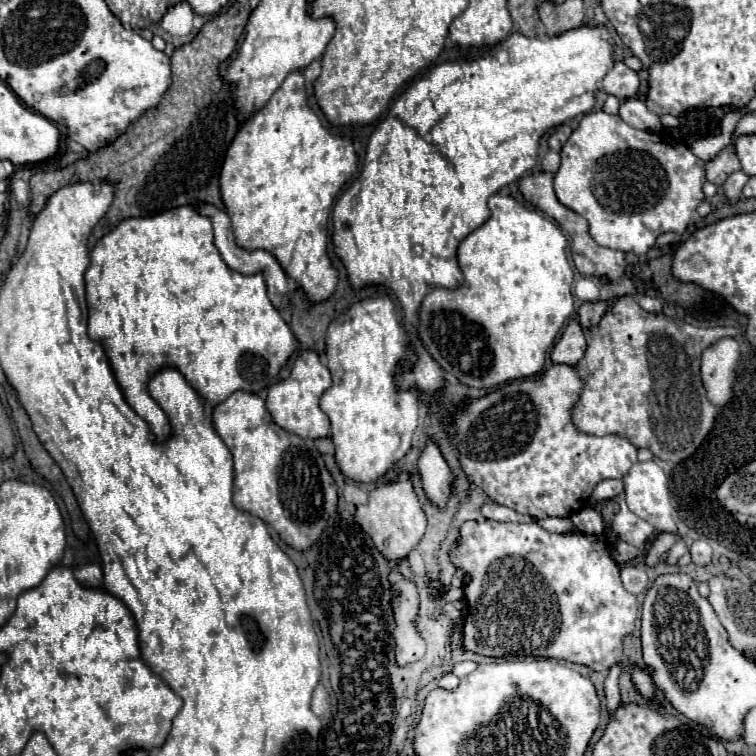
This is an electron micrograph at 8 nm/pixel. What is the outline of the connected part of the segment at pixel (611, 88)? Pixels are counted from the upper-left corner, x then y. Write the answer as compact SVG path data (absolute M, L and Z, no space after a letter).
M616 61L612 69L604 77L604 91L618 97L620 101L634 97L638 91L638 75L630 67L626 67L622 61Z

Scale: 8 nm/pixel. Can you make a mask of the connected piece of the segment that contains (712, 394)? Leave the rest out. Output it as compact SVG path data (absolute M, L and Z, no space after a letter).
M732 337L716 341L702 353L702 383L712 405L724 407L732 401L738 359L740 349Z

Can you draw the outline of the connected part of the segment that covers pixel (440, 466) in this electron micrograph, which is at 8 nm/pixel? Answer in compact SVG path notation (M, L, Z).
M426 439L424 449L422 449L416 465L418 465L420 479L422 479L424 495L428 497L428 501L432 505L438 505L440 509L444 509L450 495L452 495L456 477L450 471L450 467L448 467L448 463L446 463L436 441Z

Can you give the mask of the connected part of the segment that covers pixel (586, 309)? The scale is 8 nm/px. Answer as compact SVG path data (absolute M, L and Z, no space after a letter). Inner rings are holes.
M596 301L596 303L584 303L580 309L578 309L578 319L580 319L580 325L584 329L600 323L602 315L606 313L606 307L608 303L606 301Z

